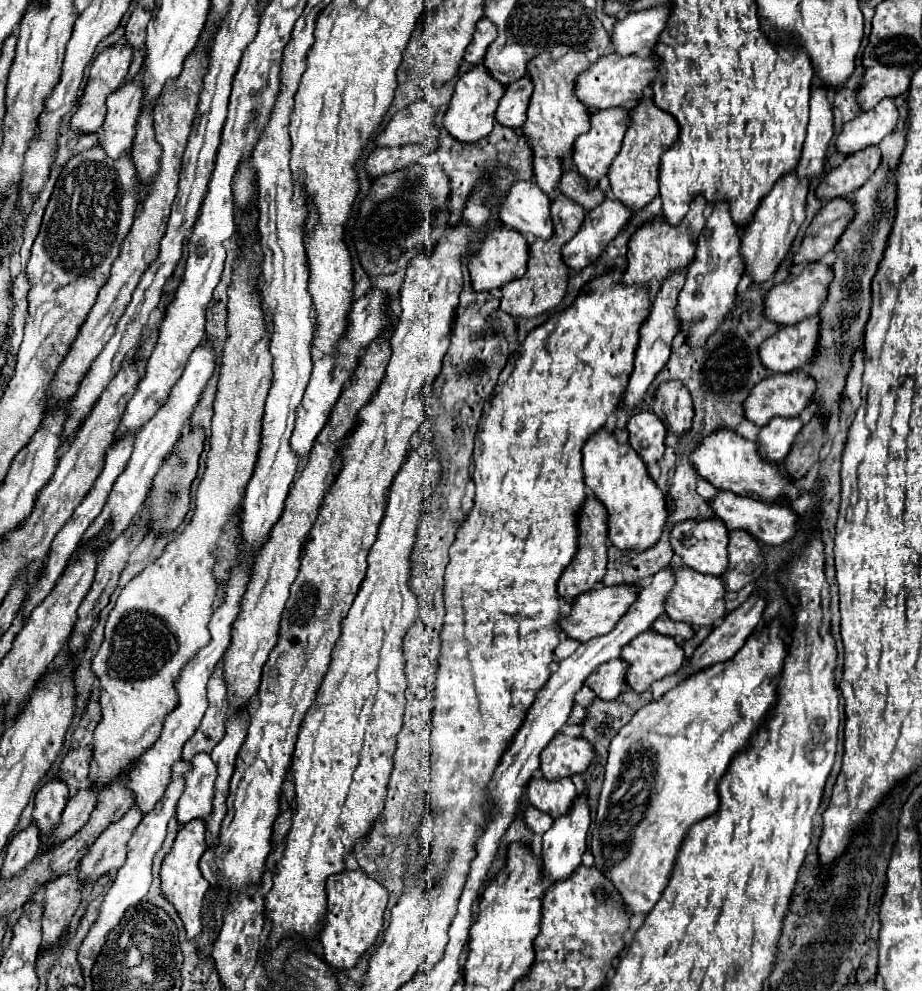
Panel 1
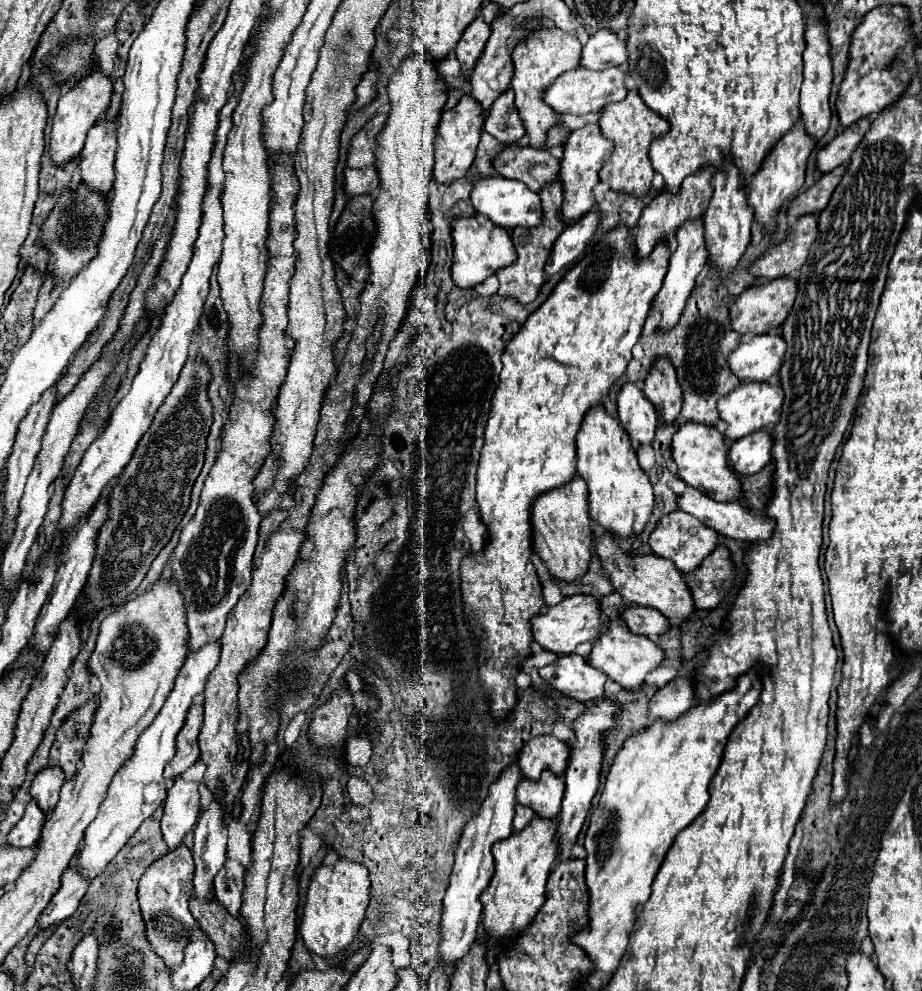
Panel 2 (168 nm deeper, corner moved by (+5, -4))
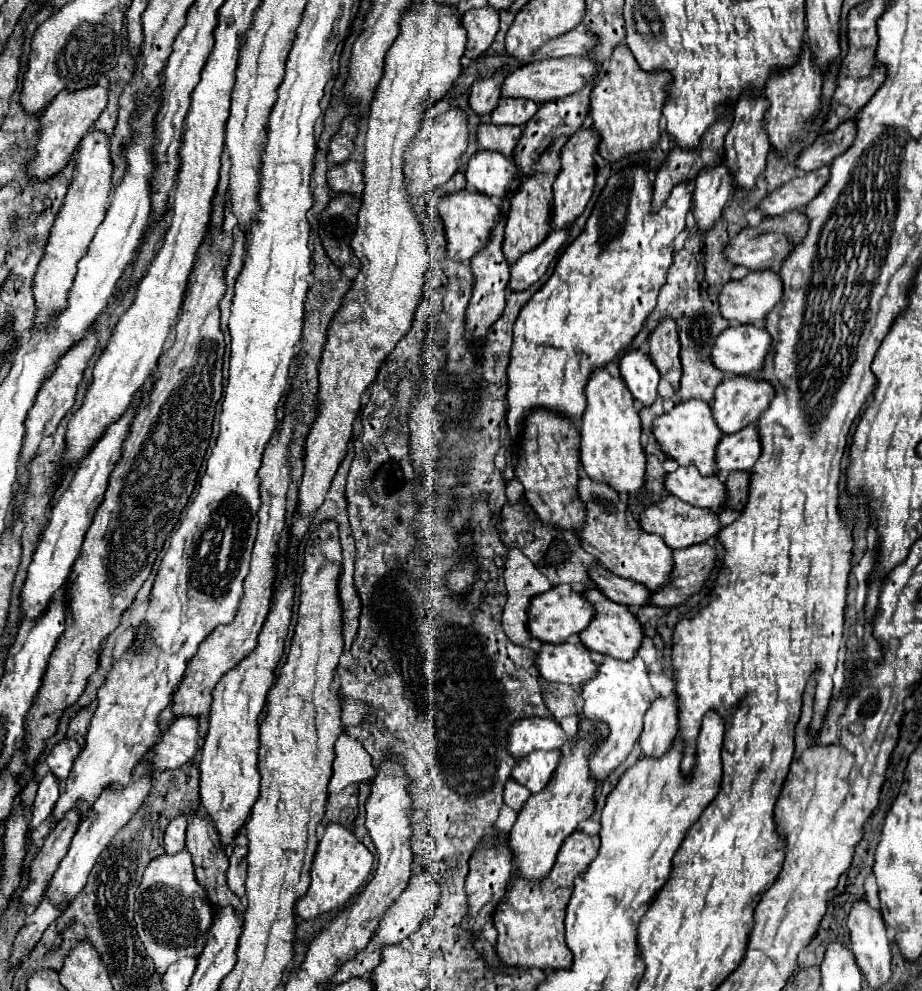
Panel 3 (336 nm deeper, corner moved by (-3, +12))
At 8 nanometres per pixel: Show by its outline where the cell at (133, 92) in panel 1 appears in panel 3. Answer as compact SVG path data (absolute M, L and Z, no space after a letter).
M91 128L89 134L81 140L77 152L73 154L73 160L75 160L73 182L67 190L67 198L63 200L63 208L59 210L59 216L55 218L51 236L45 246L45 254L33 276L33 298L37 306L33 328L47 326L51 322L51 316L55 316L53 312L57 312L59 308L63 308L63 304L67 304L67 292L71 290L71 284L75 280L77 262L87 254L87 248L99 224L103 222L103 216L109 206L113 162L109 154L107 134Z

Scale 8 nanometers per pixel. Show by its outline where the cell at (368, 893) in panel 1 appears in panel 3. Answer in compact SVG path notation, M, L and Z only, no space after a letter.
M333 822L325 828L323 838L319 840L313 866L311 866L311 884L303 898L295 902L295 912L303 920L315 918L319 914L339 910L353 900L353 896L363 888L373 868L373 854L355 838L351 830Z

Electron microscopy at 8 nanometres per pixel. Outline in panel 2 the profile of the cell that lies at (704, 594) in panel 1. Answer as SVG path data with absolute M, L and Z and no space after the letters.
M591 522L593 532L599 532L599 540L595 542L597 554L603 560L603 568L607 572L607 576L611 578L611 584L615 586L615 590L629 602L635 606L647 606L647 608L655 608L661 614L665 614L671 622L683 622L689 620L697 608L695 608L695 600L691 596L691 590L687 588L687 582L683 580L683 574L675 568L675 564L671 564L671 560L663 560L655 554L649 556L629 556L623 554L617 546L615 546L615 538L605 532L603 528L599 528L595 522Z

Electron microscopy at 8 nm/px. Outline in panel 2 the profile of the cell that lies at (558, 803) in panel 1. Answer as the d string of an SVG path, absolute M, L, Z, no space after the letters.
M543 772L537 782L523 780L517 786L517 802L531 806L541 818L555 818L561 808L565 780L553 772Z

